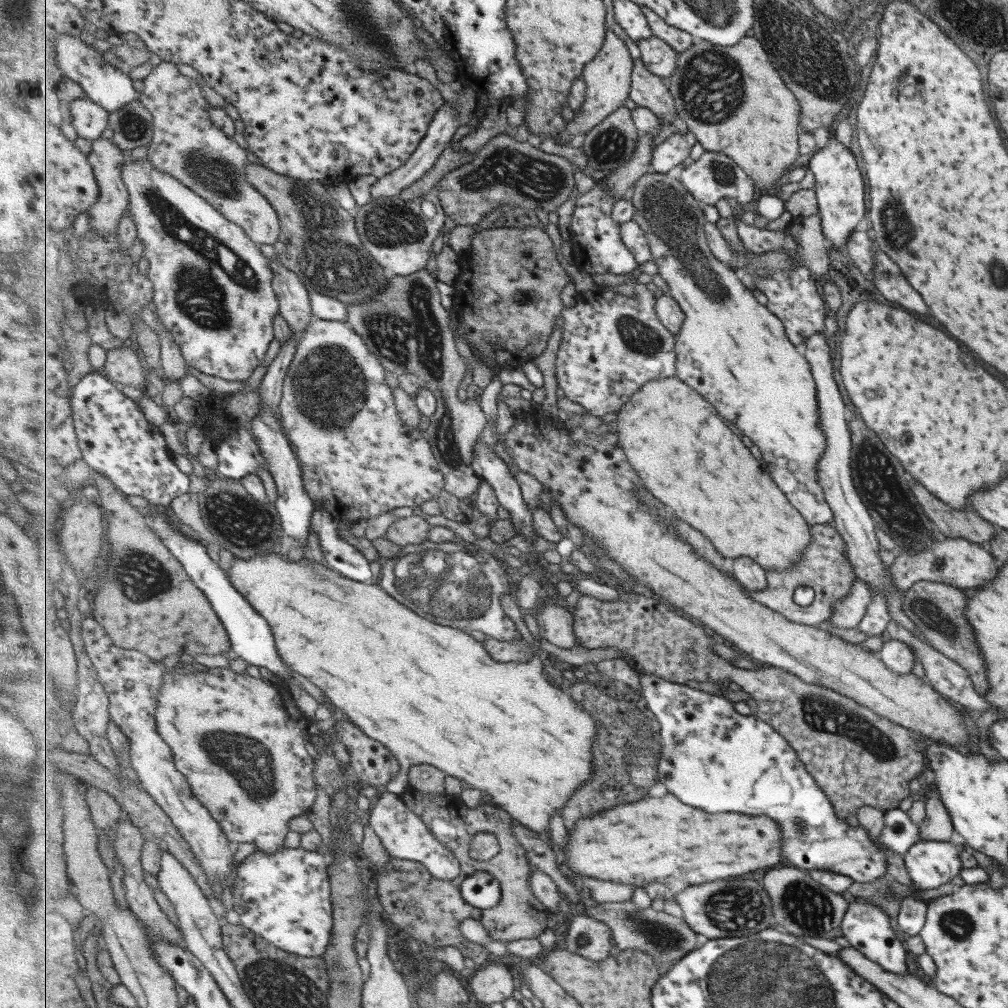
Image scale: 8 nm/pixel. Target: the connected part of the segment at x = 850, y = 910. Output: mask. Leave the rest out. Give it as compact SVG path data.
M855 900L848 902L841 919L840 930L843 938L849 942L849 946L858 950L867 960L895 975L908 974L907 964L905 964L907 952L901 942L895 938L895 931L890 926L889 917L879 907Z

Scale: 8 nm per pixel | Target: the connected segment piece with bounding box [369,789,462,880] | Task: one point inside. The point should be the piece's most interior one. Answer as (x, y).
(405, 834)

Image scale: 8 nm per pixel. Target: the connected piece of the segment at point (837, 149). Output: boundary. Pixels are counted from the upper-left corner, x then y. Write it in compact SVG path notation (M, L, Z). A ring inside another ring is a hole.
M829 132L827 141L820 149L816 149L814 154L809 156L803 165L813 173L813 190L816 196L817 213L819 215L821 234L825 240L831 242L832 248L839 250L845 246L847 238L859 224L861 216L865 214L865 186L859 176L859 170L855 166L853 156L847 152L847 148Z

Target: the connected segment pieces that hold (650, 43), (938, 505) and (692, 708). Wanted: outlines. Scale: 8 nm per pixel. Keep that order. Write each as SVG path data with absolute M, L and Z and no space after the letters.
M653 36L637 42L641 59L651 72L668 80L677 70L679 52L666 40Z
M911 484L911 492L923 513L931 519L935 531L947 538L963 538L973 544L987 547L989 540L995 538L995 527L971 508L965 508L961 512L949 508L947 504L935 498L931 492L927 492L921 484Z
M651 673L639 675L643 686L642 695L660 725L659 780L665 784L667 792L679 796L679 800L683 800L685 804L705 808L713 814L741 810L743 814L767 814L779 820L779 824L783 824L783 832L787 832L787 858L791 860L791 864L804 870L833 871L851 878L852 882L871 882L885 876L887 860L884 850L903 856L912 844L919 841L918 825L898 808L885 812L885 824L875 840L867 836L867 830L863 830L861 824L835 816L831 802L815 784L790 741L767 721L737 712L734 700L690 688L684 683L679 684Z

